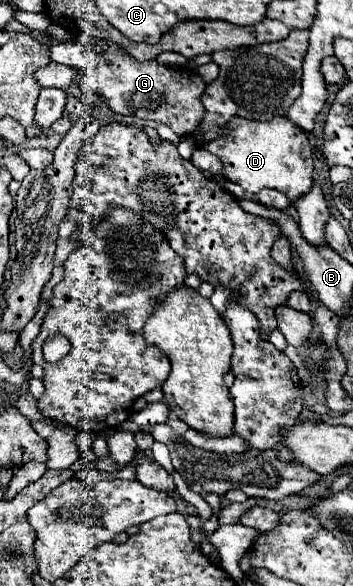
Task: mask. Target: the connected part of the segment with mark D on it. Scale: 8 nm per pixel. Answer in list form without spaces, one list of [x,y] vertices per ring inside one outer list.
[[[234,116],[212,142],[204,144],[204,148],[222,160],[226,180],[240,184],[250,194],[258,194],[262,188],[274,188],[288,194],[290,200],[296,200],[312,186],[314,166],[308,134],[286,116],[268,122]]]

